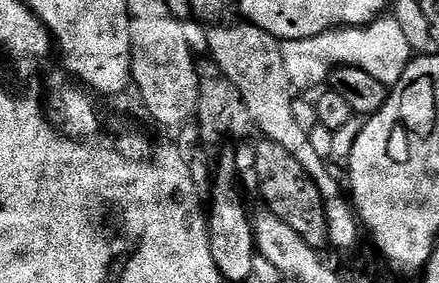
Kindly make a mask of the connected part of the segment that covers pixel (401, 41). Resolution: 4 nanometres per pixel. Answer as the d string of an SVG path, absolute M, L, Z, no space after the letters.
M392 16L378 17L364 26L334 28L314 38L281 42L281 51L283 65L287 67L287 76L291 76L291 80L298 87L305 86L312 80L313 66L328 67L330 64L336 64L363 68L363 72L371 72L375 80L392 88L399 76L403 76L407 64L415 54L403 36L403 29Z

